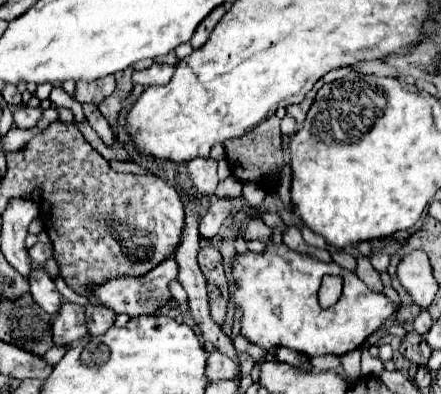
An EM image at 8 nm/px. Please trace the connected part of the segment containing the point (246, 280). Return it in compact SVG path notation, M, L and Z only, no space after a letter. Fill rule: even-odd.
M267 243L265 253L237 255L233 263L237 289L235 303L243 309L241 335L263 349L291 347L309 357L345 355L359 349L367 337L379 329L395 311L395 303L383 293L373 293L357 275L341 269L335 263L321 263L315 257L291 251L287 245ZM323 275L343 277L343 293L331 309L321 309L317 293Z

